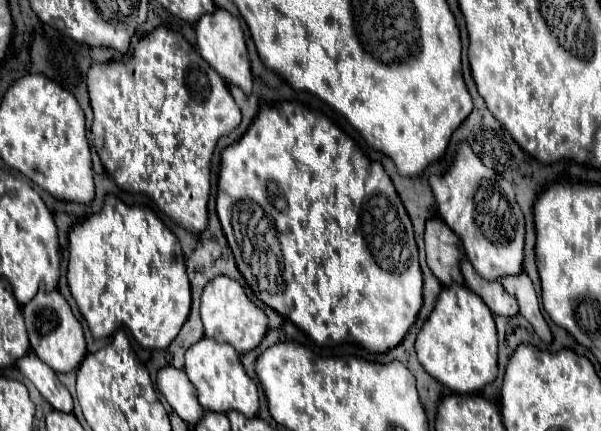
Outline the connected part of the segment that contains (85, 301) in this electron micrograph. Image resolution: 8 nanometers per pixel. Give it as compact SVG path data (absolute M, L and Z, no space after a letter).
M107 195L99 213L71 229L69 249L67 281L93 337L111 337L119 327L127 327L145 349L167 349L189 315L191 291L181 245L165 223L147 207L129 207L115 195Z

